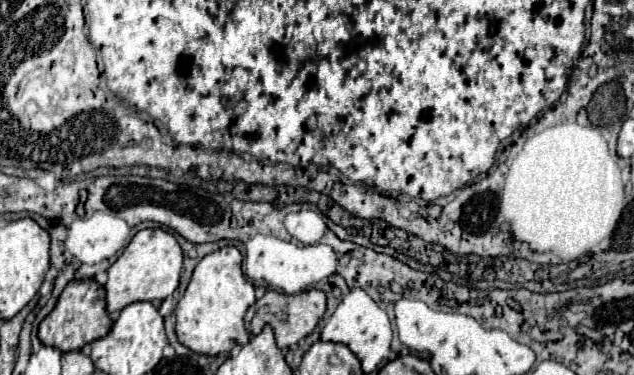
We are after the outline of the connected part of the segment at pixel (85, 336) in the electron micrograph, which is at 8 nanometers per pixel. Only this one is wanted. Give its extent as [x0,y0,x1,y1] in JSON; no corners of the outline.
[39,280,113,352]

